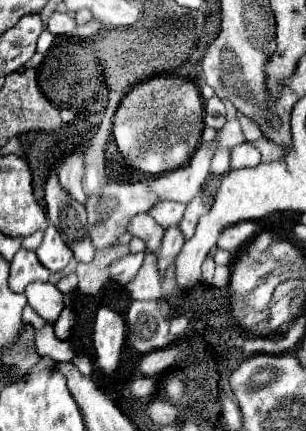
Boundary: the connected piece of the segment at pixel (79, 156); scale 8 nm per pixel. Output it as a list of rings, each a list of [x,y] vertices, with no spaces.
[[[83,151],[73,153],[71,157],[67,157],[67,161],[61,161],[57,167],[59,185],[63,187],[63,191],[69,193],[73,201],[77,201],[85,207],[87,195],[81,187],[81,175],[83,175]]]

